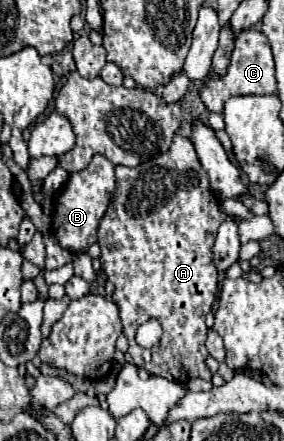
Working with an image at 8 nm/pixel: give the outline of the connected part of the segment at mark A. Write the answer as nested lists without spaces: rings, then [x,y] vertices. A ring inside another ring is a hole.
[[[176,134],[170,150],[150,162],[144,162],[136,168],[116,166],[116,190],[98,226],[98,244],[102,248],[100,264],[108,280],[116,286],[112,300],[120,308],[124,336],[130,342],[128,354],[138,368],[174,382],[184,382],[196,376],[204,380],[212,378],[212,372],[204,364],[204,358],[208,356],[204,346],[208,328],[204,320],[212,310],[218,294],[218,270],[212,262],[210,242],[214,242],[218,226],[226,220],[234,220],[234,216],[220,210],[220,202],[210,188],[208,174],[206,170],[202,170],[194,144],[186,136]],[[150,318],[156,318],[162,324],[164,334],[160,338],[160,344],[156,344],[154,348],[142,348],[134,340],[134,334],[136,328]]]

